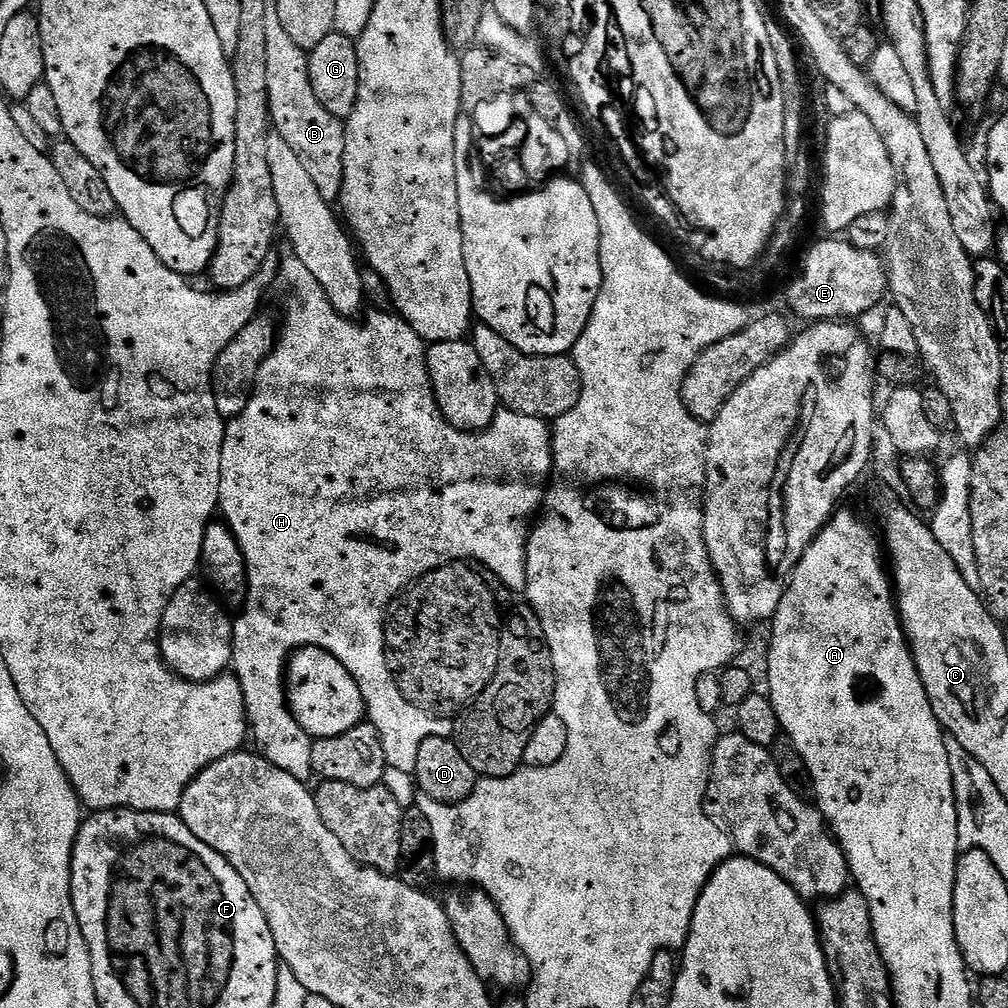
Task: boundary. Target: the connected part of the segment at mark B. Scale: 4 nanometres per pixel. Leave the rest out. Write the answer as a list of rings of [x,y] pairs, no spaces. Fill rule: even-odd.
[[[275,10],[268,14],[268,33],[266,34],[266,74],[268,75],[268,112],[272,116],[272,128],[275,135],[281,136],[302,158],[302,166],[310,178],[314,178],[314,186],[329,202],[339,201],[344,177],[344,141],[345,121],[339,116],[330,114],[322,102],[314,94],[314,86],[308,73],[308,52],[299,48],[282,30],[282,22],[278,22]]]

